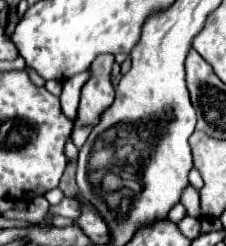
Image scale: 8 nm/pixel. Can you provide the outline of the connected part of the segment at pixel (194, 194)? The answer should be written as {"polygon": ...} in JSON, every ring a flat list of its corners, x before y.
{"polygon":[[189,183,183,193,181,193,181,203,185,205,185,209,189,211,189,215,199,217,199,191]]}

